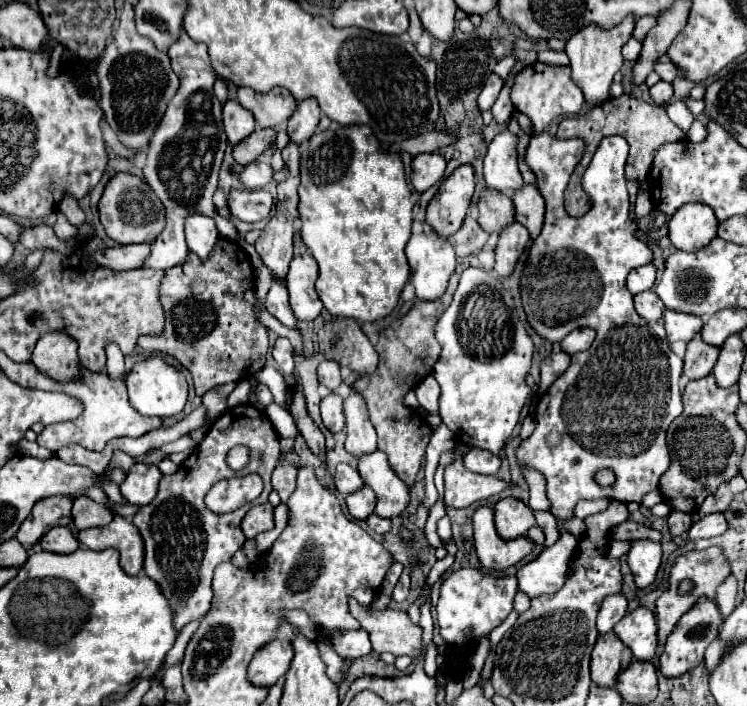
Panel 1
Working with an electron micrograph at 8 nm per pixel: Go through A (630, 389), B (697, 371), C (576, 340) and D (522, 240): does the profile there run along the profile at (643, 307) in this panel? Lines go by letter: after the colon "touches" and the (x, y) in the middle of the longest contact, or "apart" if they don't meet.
A: touches (638, 312)
B: apart
C: apart
D: apart

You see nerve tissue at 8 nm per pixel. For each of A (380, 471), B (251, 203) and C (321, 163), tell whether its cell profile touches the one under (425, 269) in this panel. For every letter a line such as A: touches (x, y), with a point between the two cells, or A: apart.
A: apart
B: apart
C: touches (406, 257)

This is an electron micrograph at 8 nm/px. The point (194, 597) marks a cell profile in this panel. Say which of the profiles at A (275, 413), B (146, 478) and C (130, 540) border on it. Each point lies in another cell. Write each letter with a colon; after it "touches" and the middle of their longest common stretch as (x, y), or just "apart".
A: touches (272, 424)
B: touches (156, 493)
C: touches (142, 543)

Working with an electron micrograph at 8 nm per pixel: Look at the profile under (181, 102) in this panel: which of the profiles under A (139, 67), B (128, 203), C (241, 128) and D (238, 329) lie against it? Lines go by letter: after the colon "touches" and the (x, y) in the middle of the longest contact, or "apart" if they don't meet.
A: touches (168, 102)
B: touches (162, 205)
C: touches (223, 125)
D: touches (178, 265)

